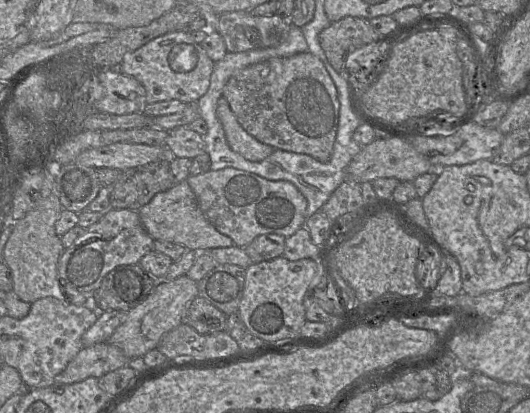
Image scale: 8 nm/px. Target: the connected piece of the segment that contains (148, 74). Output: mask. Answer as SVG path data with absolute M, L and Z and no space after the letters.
M178 30L158 36L135 51L126 53L117 69L144 86L146 104L169 100L195 104L209 88L214 64L188 30Z

